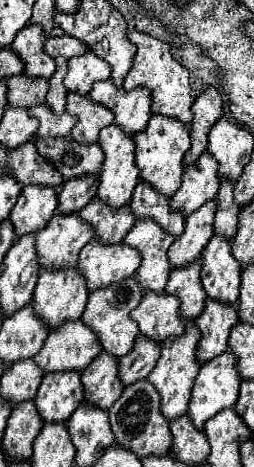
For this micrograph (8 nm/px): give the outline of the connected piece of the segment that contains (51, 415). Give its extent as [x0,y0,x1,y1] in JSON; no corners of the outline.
[36,372,84,422]

